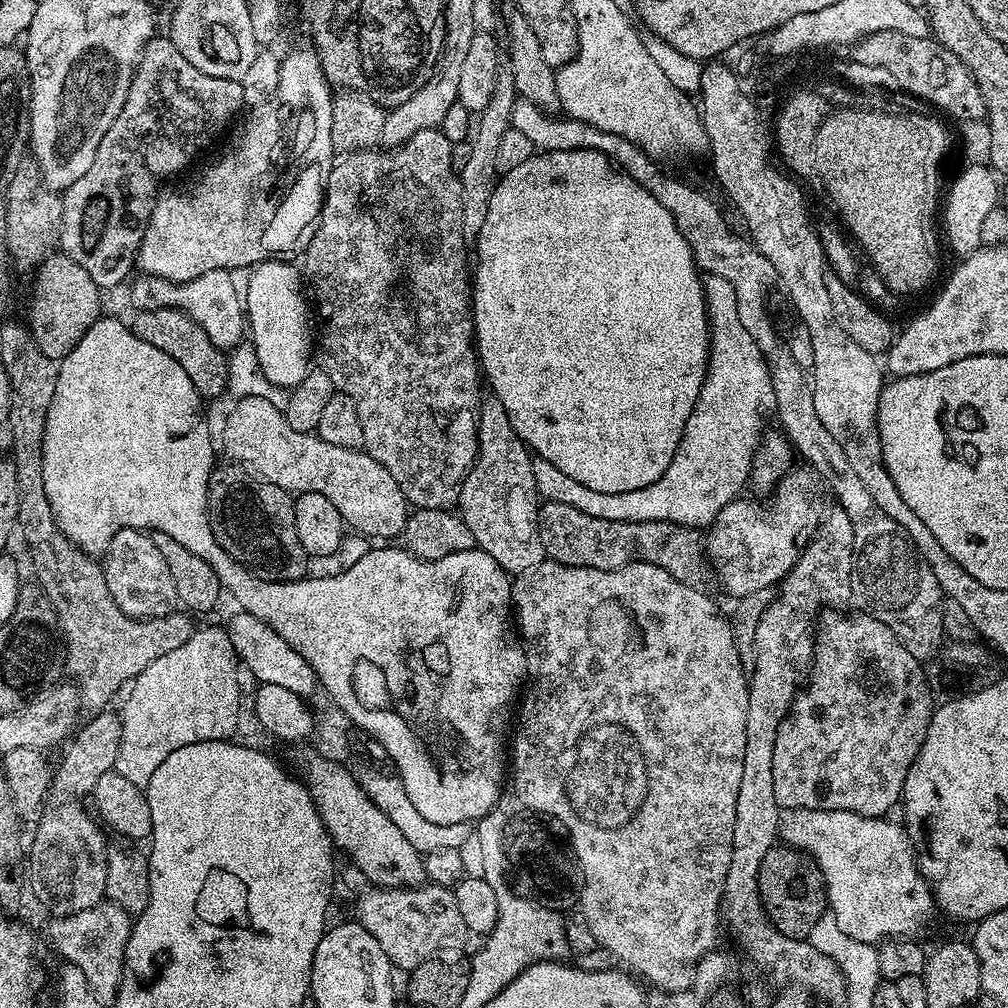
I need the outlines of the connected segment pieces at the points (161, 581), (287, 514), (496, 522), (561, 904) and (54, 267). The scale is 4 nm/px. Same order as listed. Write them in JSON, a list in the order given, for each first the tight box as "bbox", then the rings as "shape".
[{"bbox":[102,528,177,620],"shape":[[[139,528],[118,530],[103,557],[102,567],[110,598],[118,602],[122,614],[135,620],[149,620],[177,611],[174,578],[170,578],[170,566],[166,566],[166,558],[162,550],[158,550],[155,535]]]},{"bbox":[208,462,310,580],"shape":[[[232,462],[213,467],[208,483],[208,517],[214,538],[226,554],[241,560],[251,572],[267,580],[305,579],[310,557],[298,542],[295,513],[293,493],[282,490],[282,486],[249,474]]]},{"bbox":[458,394,546,574],"shape":[[[488,394],[480,402],[476,461],[460,486],[458,514],[481,548],[509,574],[529,572],[546,559],[538,534],[542,497],[536,491],[533,453],[510,426],[510,418],[497,396]]]},{"bbox":[504,814,584,914],"shape":[[[524,814],[521,820],[513,819],[504,838],[504,853],[508,859],[506,872],[512,889],[522,898],[561,914],[567,913],[567,908],[575,909],[579,905],[584,875],[563,824],[539,814]]]},{"bbox":[27,254,101,361],"shape":[[[60,254],[49,255],[39,268],[35,269],[36,285],[32,288],[32,301],[28,304],[29,320],[27,327],[32,334],[32,341],[46,354],[46,358],[61,361],[65,354],[74,350],[82,342],[82,334],[95,322],[101,319],[101,289],[96,287],[94,278],[74,262],[74,258]]]}]

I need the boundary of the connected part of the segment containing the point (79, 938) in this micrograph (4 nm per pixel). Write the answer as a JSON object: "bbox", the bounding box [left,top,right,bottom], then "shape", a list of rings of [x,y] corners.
{"bbox":[48,902,133,1006],"shape":[[[101,902],[78,914],[56,916],[53,921],[48,928],[53,946],[64,955],[63,959],[67,963],[78,966],[78,970],[86,974],[86,982],[90,982],[94,998],[98,998],[98,1002],[105,1006],[111,1005],[122,982],[124,951],[132,933],[133,917],[126,910],[122,910],[122,906]]]}

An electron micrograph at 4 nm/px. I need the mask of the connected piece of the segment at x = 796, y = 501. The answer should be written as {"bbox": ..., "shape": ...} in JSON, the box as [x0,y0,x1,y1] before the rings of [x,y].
{"bbox":[706,467,826,598],"shape":[[[804,467],[789,468],[771,493],[772,504],[763,508],[745,498],[731,500],[707,529],[706,556],[711,571],[732,598],[775,589],[798,562],[802,541],[807,542],[816,535],[826,515],[826,484],[815,468]]]}

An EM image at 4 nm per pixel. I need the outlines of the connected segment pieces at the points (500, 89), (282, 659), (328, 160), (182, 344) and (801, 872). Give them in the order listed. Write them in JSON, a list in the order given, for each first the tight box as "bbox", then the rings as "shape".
[{"bbox":[458,70,517,241],"shape":[[[501,70],[498,78],[494,78],[494,94],[490,98],[486,110],[478,113],[477,120],[480,121],[476,124],[476,133],[470,136],[472,146],[470,158],[466,161],[466,166],[458,169],[460,185],[462,186],[462,230],[465,241],[475,241],[476,235],[482,230],[482,222],[486,222],[488,217],[486,209],[490,207],[490,194],[494,194],[498,179],[496,171],[498,146],[502,143],[502,134],[506,134],[506,130],[511,125],[512,110],[517,99],[511,72]]]},{"bbox":[226,611,318,697],"shape":[[[237,611],[235,615],[236,617],[226,624],[226,631],[236,651],[237,661],[245,669],[248,667],[257,676],[260,684],[282,686],[282,690],[294,690],[294,694],[311,697],[311,692],[317,691],[318,681],[306,658],[302,658],[302,654],[298,654],[298,650],[291,648],[285,640],[278,638],[278,634],[274,634],[274,630],[266,626],[266,622],[258,622],[254,614]]]},{"bbox":[135,46,334,284],"shape":[[[305,46],[296,48],[289,56],[285,55],[280,62],[280,77],[278,78],[278,90],[266,102],[249,107],[243,117],[244,125],[240,128],[240,133],[236,136],[236,141],[232,144],[232,149],[225,154],[224,160],[216,160],[201,176],[193,178],[189,184],[180,184],[176,192],[161,191],[156,196],[152,206],[152,216],[149,218],[145,228],[144,240],[140,243],[139,252],[136,255],[135,267],[146,276],[161,276],[175,284],[185,284],[202,274],[206,270],[222,270],[236,267],[252,268],[257,264],[265,264],[267,260],[275,260],[287,248],[292,248],[296,244],[296,239],[300,235],[303,237],[315,225],[319,215],[320,207],[324,204],[324,189],[326,187],[326,177],[328,171],[332,169],[334,163],[334,149],[330,138],[330,122],[332,121],[332,97],[333,89],[330,87],[324,71],[320,65],[320,55],[315,48]]]},{"bbox":[130,308,228,398],"shape":[[[180,308],[146,310],[136,312],[133,317],[130,320],[132,332],[138,334],[142,342],[150,342],[150,346],[170,354],[170,358],[174,358],[174,362],[178,362],[178,366],[186,370],[190,382],[194,382],[202,398],[225,395],[228,392],[228,356],[225,349],[214,346],[206,330],[202,330],[202,326],[194,322],[194,318],[187,316]]]},{"bbox":[758,846,828,940],"shape":[[[777,846],[762,858],[758,888],[770,922],[790,938],[807,940],[814,922],[826,915],[828,891],[824,888],[824,875],[805,852],[797,852],[795,848]]]}]

